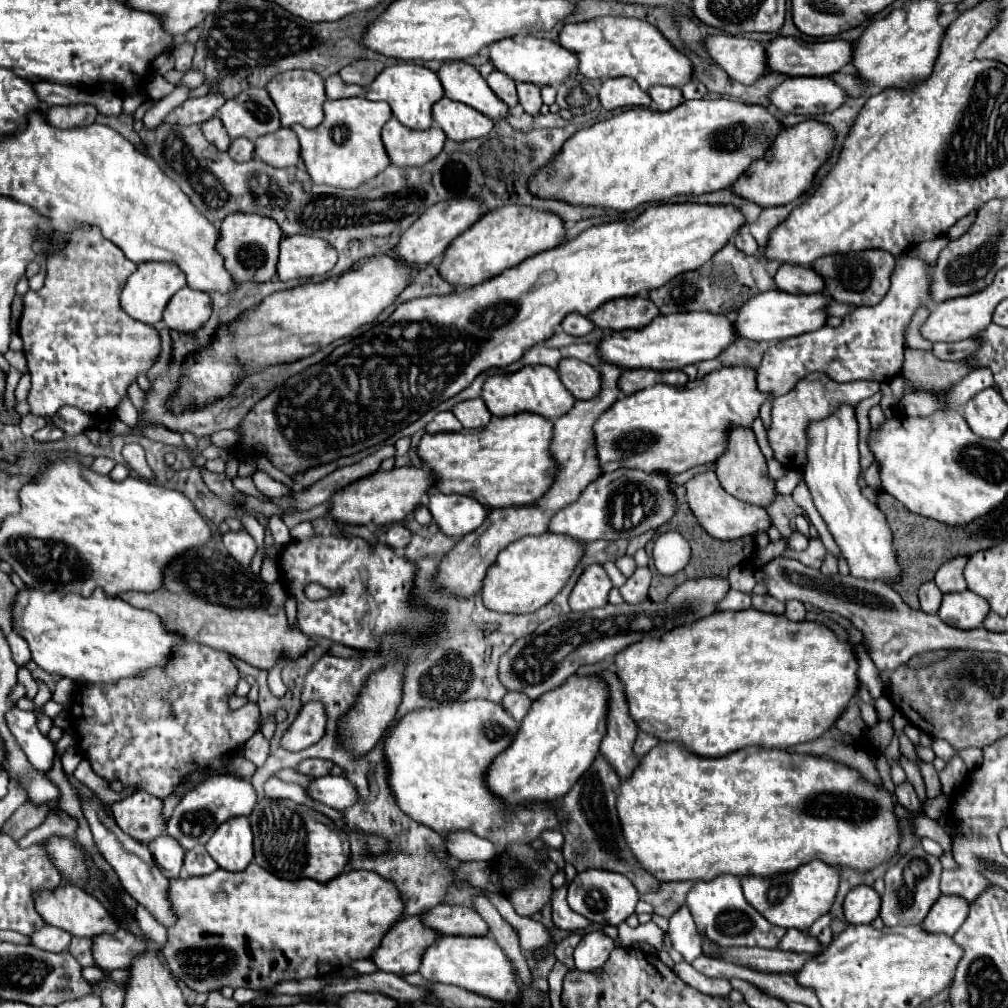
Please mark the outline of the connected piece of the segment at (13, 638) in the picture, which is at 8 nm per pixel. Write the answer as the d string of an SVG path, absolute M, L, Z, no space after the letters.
M14 631L6 637L8 645L10 645L10 651L12 651L12 659L18 667L24 667L28 661L30 661L30 649L26 645L26 641L22 641L22 637L18 637Z

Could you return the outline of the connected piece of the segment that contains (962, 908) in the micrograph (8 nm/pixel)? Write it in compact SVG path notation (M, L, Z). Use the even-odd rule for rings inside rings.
M942 895L922 921L922 929L928 933L944 933L954 935L956 929L968 917L968 905L962 897L946 897Z

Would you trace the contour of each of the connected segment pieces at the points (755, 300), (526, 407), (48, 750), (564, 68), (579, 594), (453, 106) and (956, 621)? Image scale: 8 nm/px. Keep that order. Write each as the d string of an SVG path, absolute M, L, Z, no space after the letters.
M770 289L750 297L744 305L736 309L734 331L736 337L750 341L780 341L820 329L828 319L824 309L826 309L824 295L792 295L780 289Z
M544 365L522 367L520 371L510 373L510 375L488 377L484 383L482 399L486 401L486 407L490 409L490 413L494 417L508 417L508 415L516 415L516 413L536 413L550 421L568 413L576 401L572 397L572 393L562 385L558 371L544 367Z
M12 709L6 721L28 761L42 773L50 771L54 763L54 745L38 731L38 711Z
M514 35L514 37L502 39L490 45L488 49L490 49L488 57L490 57L492 67L504 67L502 73L512 77L514 81L554 85L554 83L562 83L564 79L568 79L568 75L576 71L578 67L578 59L570 51L566 51L562 45L558 45L556 41L532 37L532 35Z
M602 565L586 567L570 593L570 609L588 611L606 605L610 589L612 589L612 581L608 579Z
M442 97L438 103L434 103L432 117L452 141L478 139L490 133L490 129L494 127L494 121L490 117L448 97Z
M972 591L944 595L940 611L938 611L942 621L958 629L980 627L988 613L990 613L990 605L986 605L986 601Z

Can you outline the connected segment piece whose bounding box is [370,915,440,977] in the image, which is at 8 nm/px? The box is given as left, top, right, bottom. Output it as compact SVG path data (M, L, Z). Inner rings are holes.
M408 917L406 921L396 921L392 929L382 937L380 947L374 949L370 959L380 971L404 977L416 973L420 967L420 957L424 947L440 937L434 929L426 929L420 917Z

